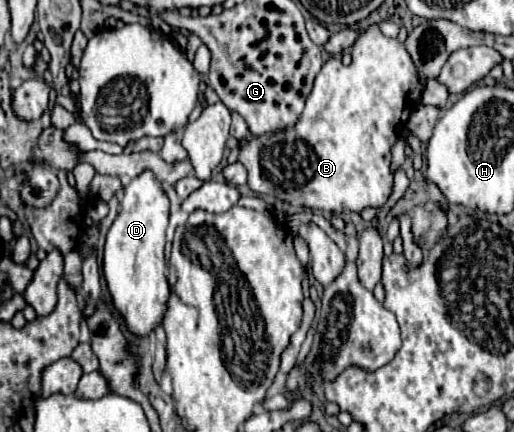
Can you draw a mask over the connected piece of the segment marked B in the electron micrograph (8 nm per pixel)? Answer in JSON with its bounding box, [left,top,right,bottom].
[239,25,427,213]

